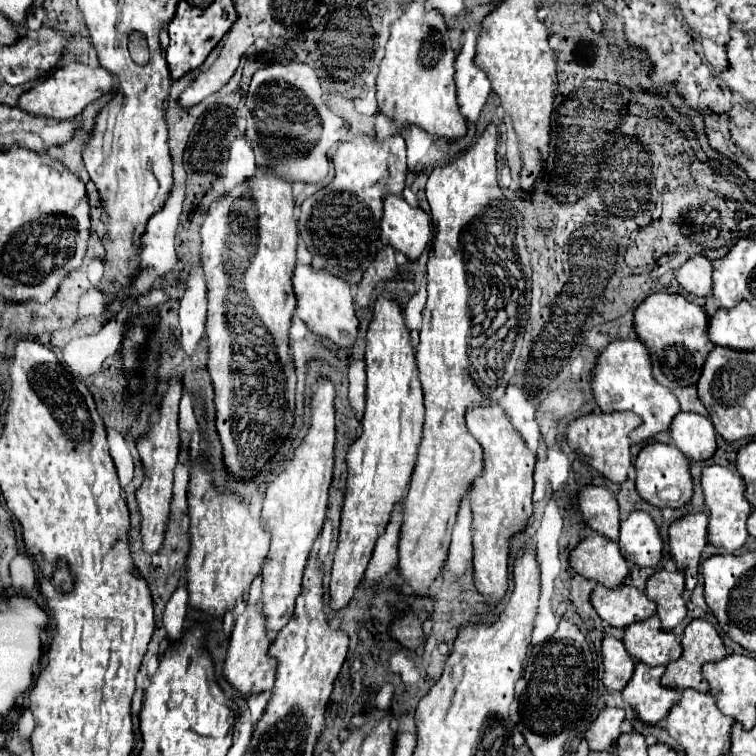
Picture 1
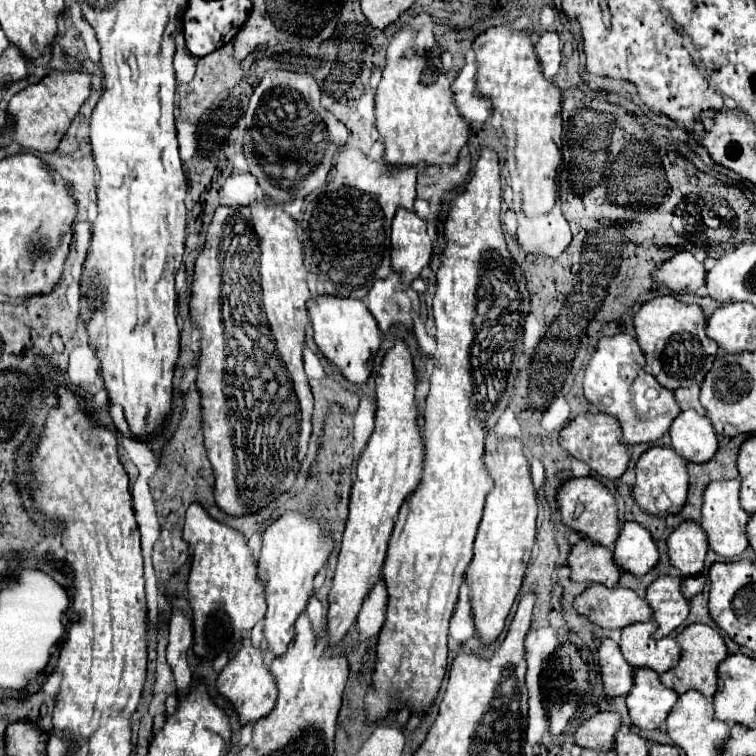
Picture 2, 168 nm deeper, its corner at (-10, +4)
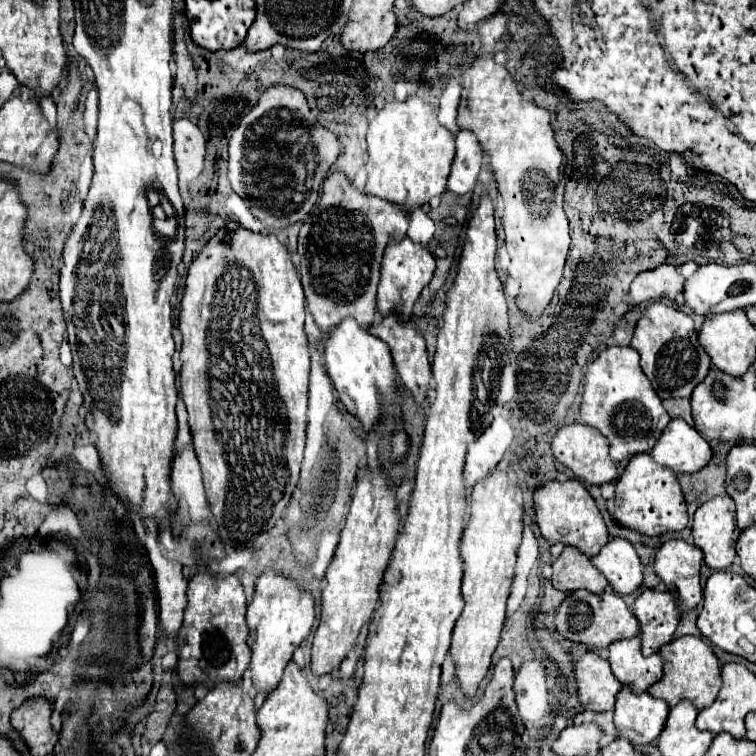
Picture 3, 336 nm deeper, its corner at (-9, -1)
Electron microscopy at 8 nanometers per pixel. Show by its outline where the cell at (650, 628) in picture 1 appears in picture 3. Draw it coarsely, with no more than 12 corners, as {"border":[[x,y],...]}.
{"border":[[639,636],[613,642],[617,680],[647,690],[663,676],[661,654],[643,656]]}

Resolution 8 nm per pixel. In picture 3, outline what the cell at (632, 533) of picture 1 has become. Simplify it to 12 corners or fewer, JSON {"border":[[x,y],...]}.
{"border":[[613,538],[593,566],[619,594],[635,592],[643,566],[635,546]]}

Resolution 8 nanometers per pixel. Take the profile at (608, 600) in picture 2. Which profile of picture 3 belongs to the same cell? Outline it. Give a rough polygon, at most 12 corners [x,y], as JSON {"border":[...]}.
{"border":[[613,590],[571,592],[555,624],[567,640],[607,648],[641,630]]}

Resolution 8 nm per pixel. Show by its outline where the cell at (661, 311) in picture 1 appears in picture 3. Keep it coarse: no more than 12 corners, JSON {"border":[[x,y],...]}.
{"border":[[653,302],[635,326],[659,398],[689,398],[711,368],[691,316]]}

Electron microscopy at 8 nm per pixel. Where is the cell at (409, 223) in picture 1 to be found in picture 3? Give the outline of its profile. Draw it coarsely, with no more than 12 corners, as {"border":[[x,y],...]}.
{"border":[[411,238],[391,240],[377,308],[409,316],[435,258]]}

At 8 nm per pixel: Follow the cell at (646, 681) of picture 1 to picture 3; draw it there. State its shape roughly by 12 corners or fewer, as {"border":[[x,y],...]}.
{"border":[[623,686],[615,726],[631,744],[653,742],[669,704]]}

